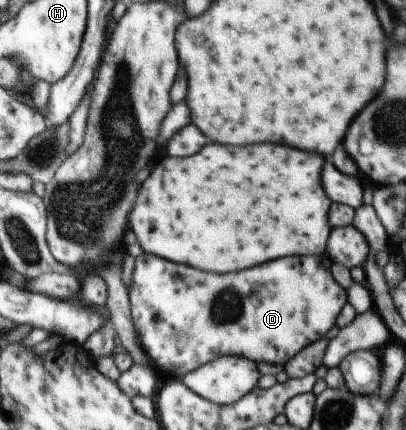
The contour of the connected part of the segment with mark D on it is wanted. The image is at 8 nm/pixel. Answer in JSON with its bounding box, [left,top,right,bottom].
[128,252,347,378]

